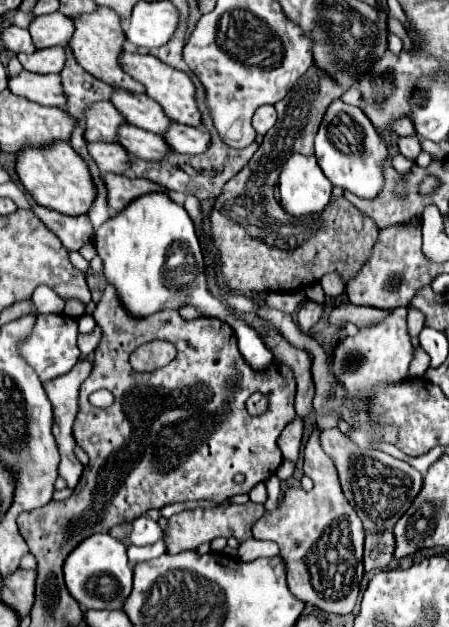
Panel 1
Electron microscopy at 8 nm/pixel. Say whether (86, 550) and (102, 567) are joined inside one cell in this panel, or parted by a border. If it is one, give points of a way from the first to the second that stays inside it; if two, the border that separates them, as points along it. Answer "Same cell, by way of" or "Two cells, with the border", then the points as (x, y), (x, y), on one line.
Same cell, by way of (97, 557)

